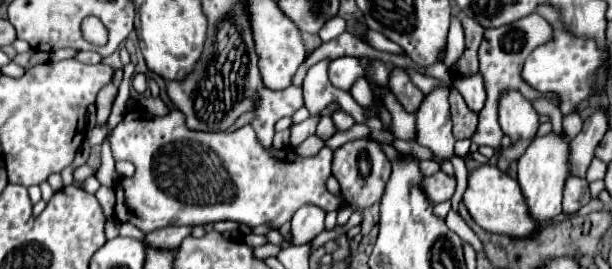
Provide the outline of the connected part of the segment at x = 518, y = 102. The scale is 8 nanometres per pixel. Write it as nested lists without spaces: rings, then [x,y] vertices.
[[[509,92],[499,102],[499,124],[511,142],[533,140],[539,128],[539,114],[519,92]]]

